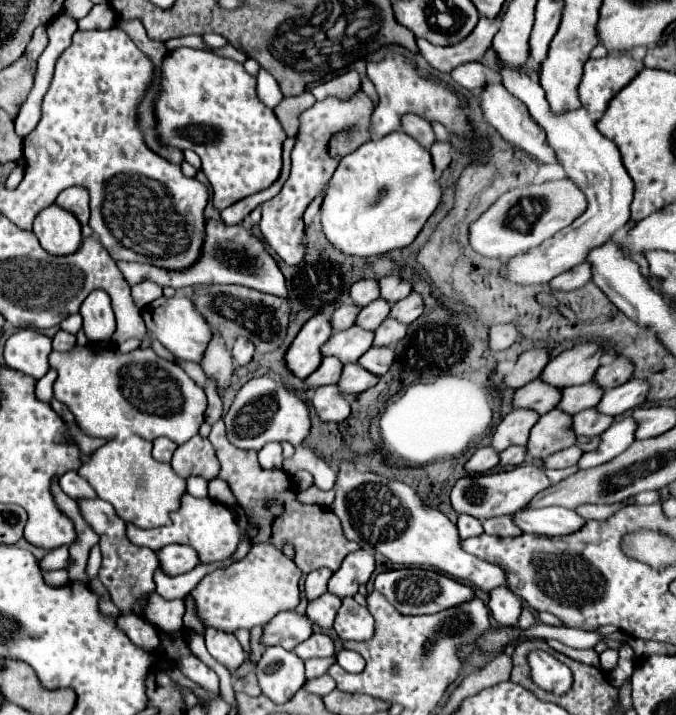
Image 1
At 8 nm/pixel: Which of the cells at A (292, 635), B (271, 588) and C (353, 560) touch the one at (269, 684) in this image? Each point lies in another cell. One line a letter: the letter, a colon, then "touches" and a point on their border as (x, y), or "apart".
A: touches (280, 646)
B: apart
C: apart

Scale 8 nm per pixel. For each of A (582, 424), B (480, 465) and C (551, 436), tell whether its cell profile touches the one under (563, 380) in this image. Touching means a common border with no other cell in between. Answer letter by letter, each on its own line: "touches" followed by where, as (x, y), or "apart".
A: apart
B: apart
C: apart

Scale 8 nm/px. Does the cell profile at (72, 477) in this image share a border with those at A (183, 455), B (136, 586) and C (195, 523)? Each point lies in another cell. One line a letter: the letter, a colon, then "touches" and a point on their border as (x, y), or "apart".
A: apart
B: touches (86, 497)
C: apart

